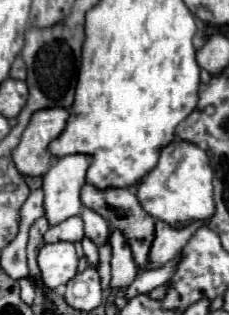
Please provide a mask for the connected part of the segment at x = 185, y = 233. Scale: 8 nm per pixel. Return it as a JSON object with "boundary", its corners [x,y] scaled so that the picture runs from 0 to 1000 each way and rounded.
{"boundary":[[[686,698],[677,705],[677,756],[668,756],[668,775],[659,775],[659,844],[642,844],[642,857],[668,857],[668,851],[729,838],[773,800],[799,794],[799,781],[834,762],[834,749],[886,711],[895,705],[843,705],[817,724],[764,730],[738,711]]]}

